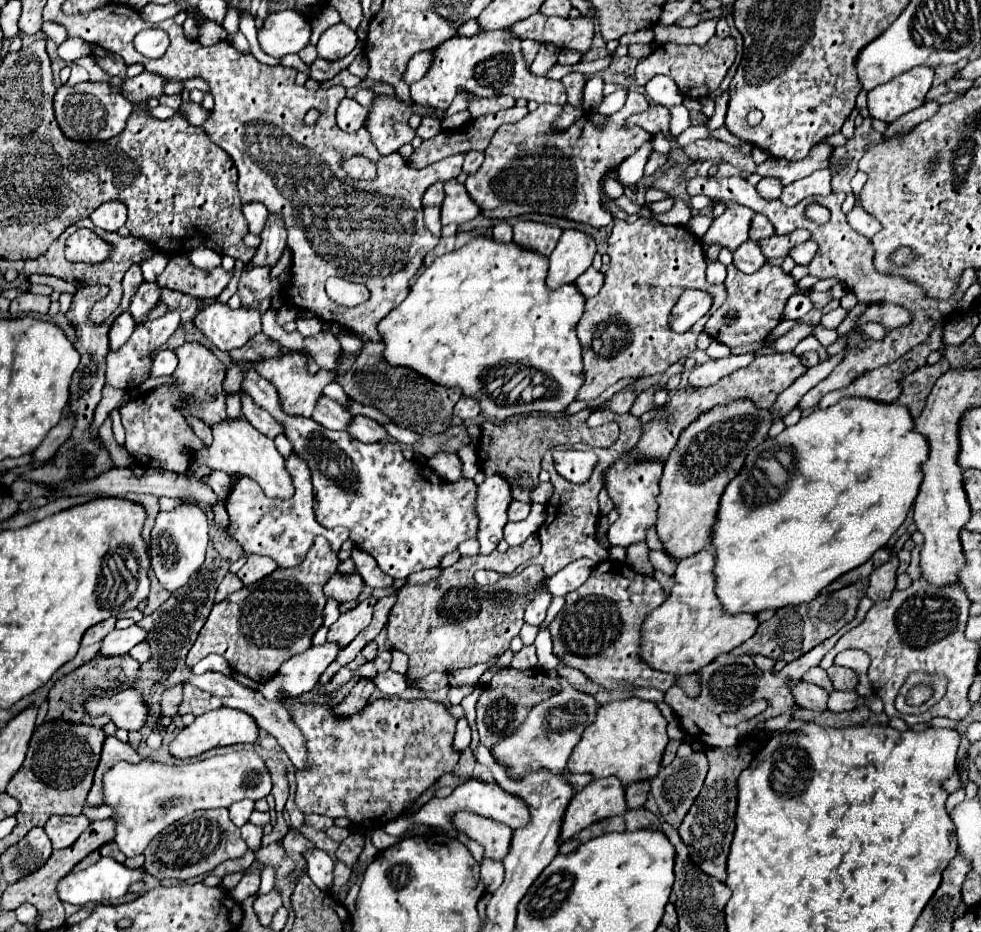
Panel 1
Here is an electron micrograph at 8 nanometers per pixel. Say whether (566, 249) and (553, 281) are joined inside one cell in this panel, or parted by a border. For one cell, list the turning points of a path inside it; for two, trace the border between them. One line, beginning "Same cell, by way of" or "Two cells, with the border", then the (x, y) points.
Same cell, by way of (556, 263)

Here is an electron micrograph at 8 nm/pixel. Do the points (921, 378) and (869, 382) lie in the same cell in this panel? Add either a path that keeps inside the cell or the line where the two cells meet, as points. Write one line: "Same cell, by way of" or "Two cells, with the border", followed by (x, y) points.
Two cells, with the border (897, 402), (897, 398), (901, 393), (900, 379), (910, 373), (914, 373), (916, 369), (921, 369), (927, 364)

